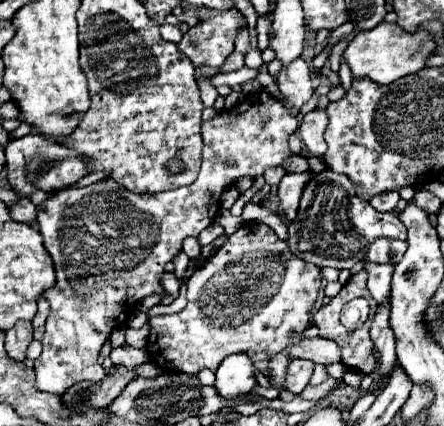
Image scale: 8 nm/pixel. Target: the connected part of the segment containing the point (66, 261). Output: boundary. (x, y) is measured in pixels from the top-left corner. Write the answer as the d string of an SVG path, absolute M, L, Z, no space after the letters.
M257 92L231 110L215 114L211 120L203 122L203 166L199 178L191 186L161 194L133 194L119 182L107 178L85 188L59 190L37 206L37 224L45 248L55 262L57 274L55 286L43 292L43 298L51 304L51 312L45 324L45 336L41 340L43 354L35 360L37 386L43 392L65 394L65 390L77 382L97 382L105 378L105 370L97 364L103 342L115 328L123 326L135 314L141 298L163 294L161 276L165 272L165 264L181 252L181 244L187 236L199 236L199 232L215 220L219 204L213 198L219 198L223 190L237 182L241 176L255 178L263 174L265 168L279 166L285 158L289 158L289 136L295 134L297 128L297 118L291 116L291 112L279 100L275 100L267 92Z

